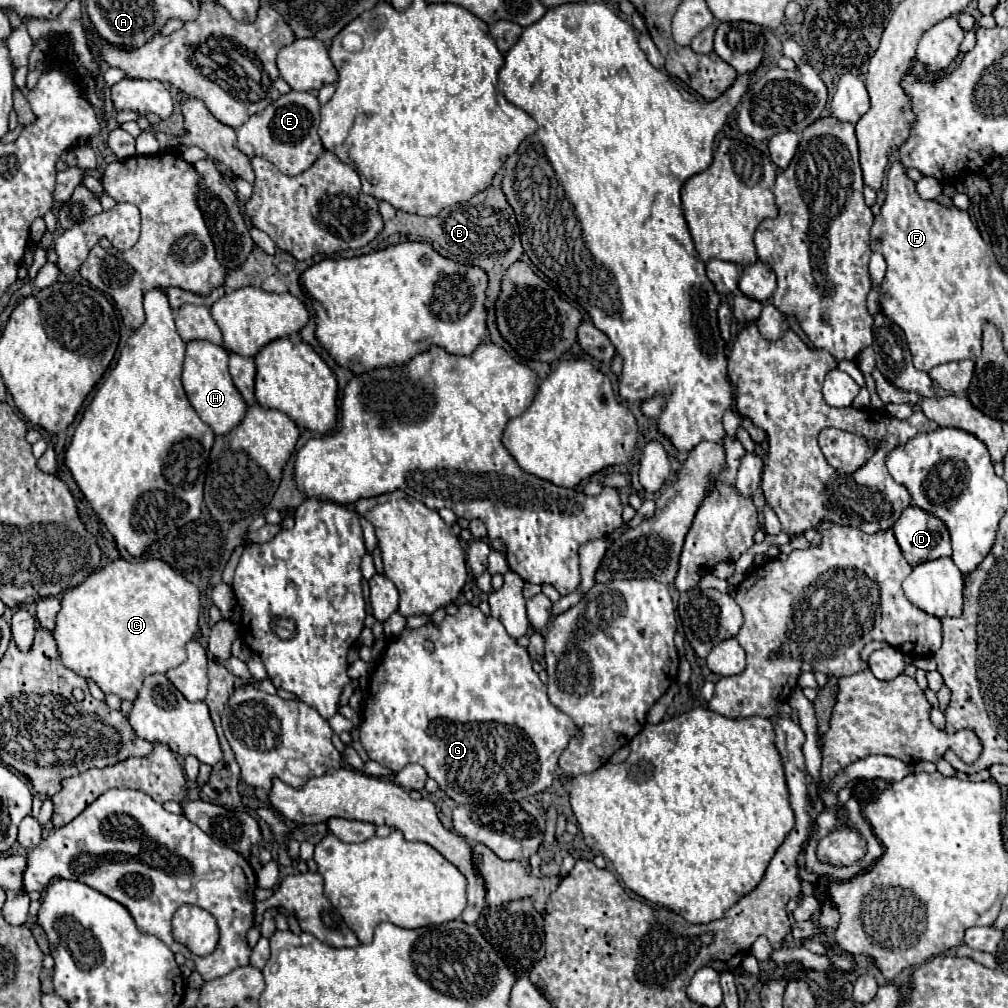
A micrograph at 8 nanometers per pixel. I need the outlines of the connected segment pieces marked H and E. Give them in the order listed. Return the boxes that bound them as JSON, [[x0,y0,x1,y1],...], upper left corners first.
[[182,340,248,434],[236,92,322,176]]

